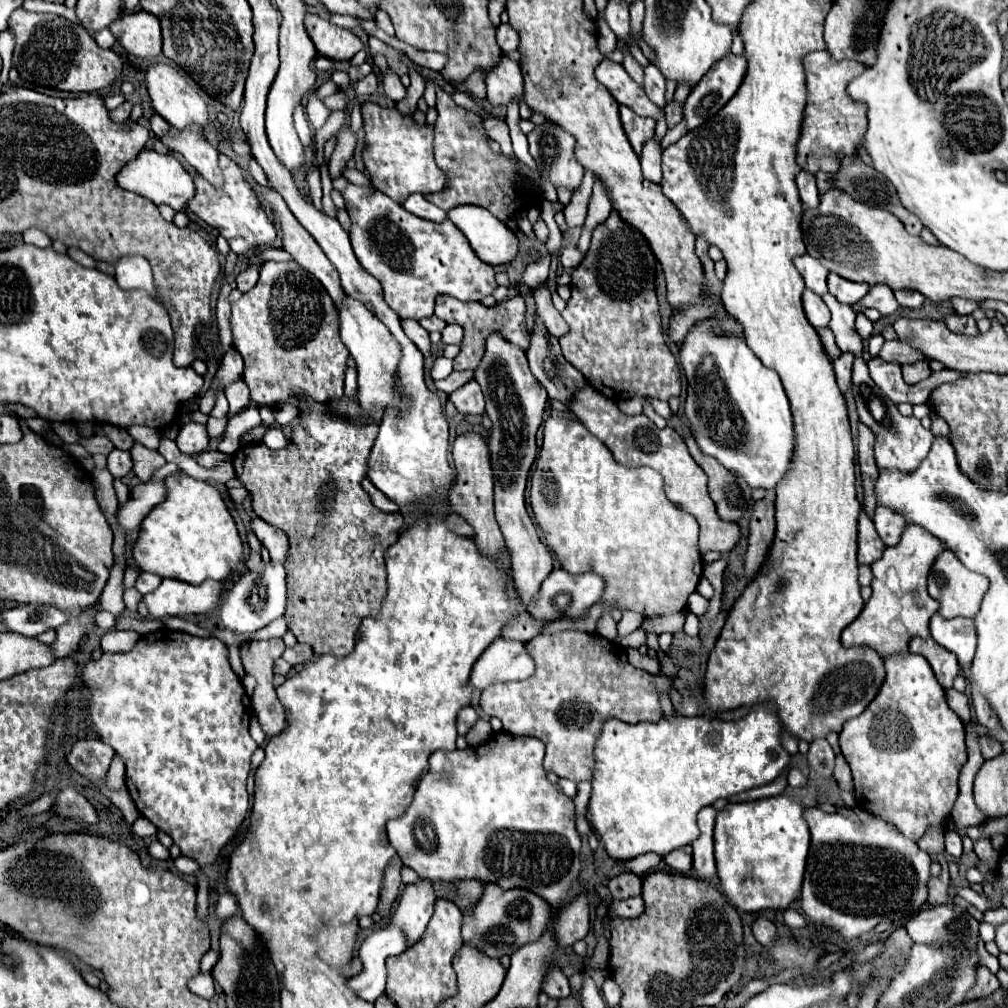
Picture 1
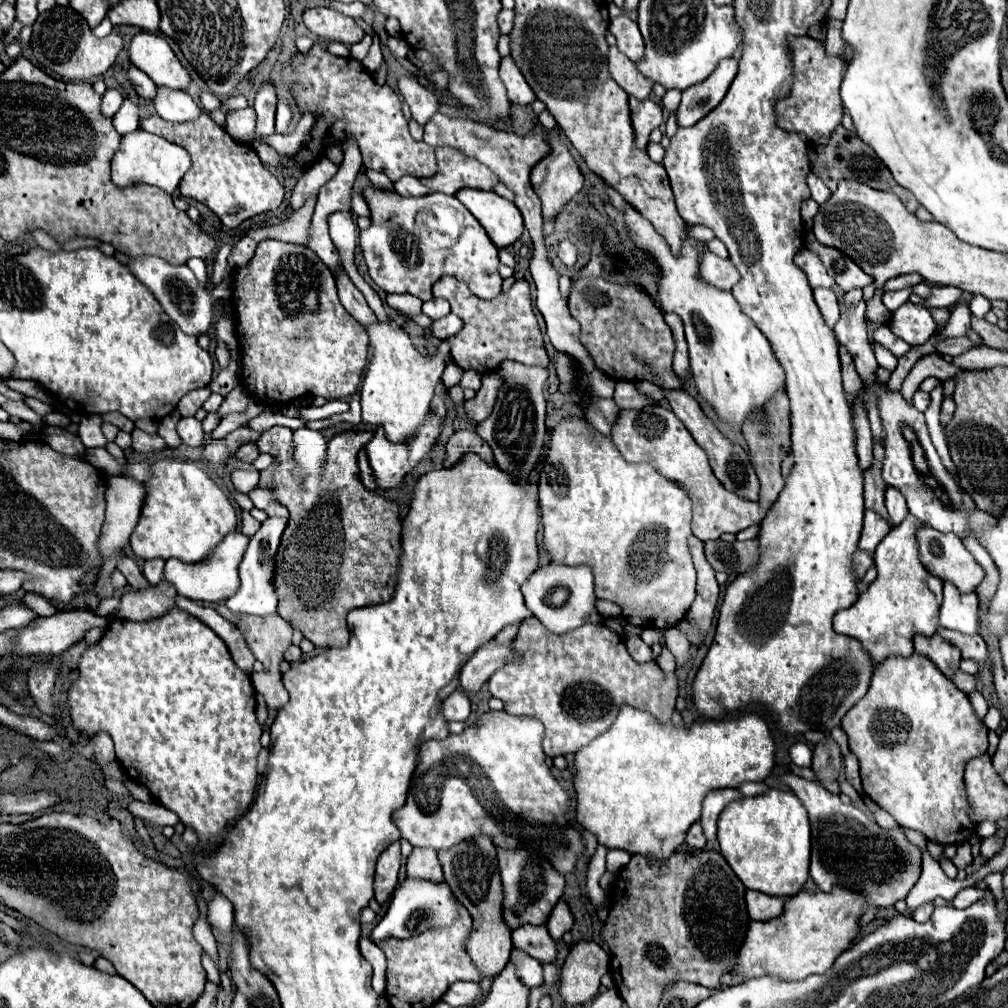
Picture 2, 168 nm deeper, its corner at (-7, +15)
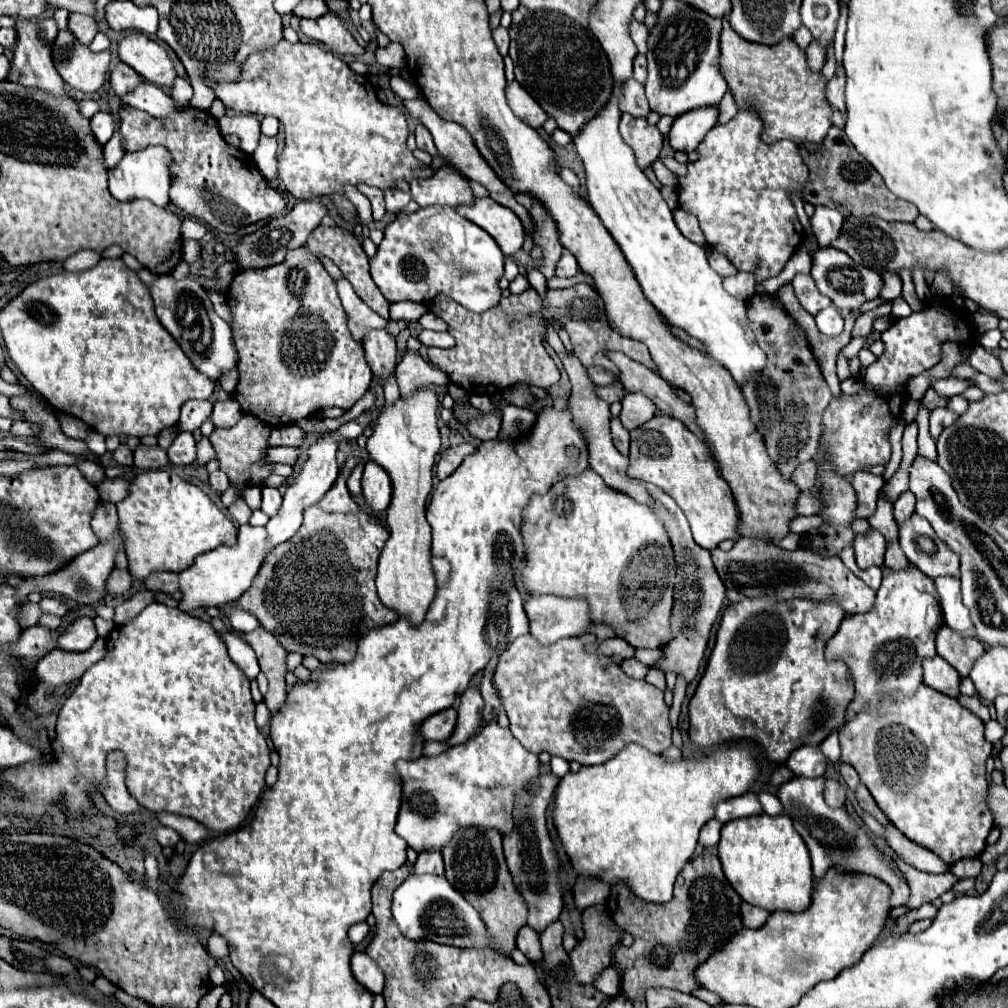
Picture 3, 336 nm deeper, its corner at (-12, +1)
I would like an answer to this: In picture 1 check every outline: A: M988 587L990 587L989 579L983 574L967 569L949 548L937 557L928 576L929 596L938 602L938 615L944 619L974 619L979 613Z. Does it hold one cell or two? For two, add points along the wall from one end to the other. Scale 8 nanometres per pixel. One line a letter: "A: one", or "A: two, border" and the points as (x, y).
A: one

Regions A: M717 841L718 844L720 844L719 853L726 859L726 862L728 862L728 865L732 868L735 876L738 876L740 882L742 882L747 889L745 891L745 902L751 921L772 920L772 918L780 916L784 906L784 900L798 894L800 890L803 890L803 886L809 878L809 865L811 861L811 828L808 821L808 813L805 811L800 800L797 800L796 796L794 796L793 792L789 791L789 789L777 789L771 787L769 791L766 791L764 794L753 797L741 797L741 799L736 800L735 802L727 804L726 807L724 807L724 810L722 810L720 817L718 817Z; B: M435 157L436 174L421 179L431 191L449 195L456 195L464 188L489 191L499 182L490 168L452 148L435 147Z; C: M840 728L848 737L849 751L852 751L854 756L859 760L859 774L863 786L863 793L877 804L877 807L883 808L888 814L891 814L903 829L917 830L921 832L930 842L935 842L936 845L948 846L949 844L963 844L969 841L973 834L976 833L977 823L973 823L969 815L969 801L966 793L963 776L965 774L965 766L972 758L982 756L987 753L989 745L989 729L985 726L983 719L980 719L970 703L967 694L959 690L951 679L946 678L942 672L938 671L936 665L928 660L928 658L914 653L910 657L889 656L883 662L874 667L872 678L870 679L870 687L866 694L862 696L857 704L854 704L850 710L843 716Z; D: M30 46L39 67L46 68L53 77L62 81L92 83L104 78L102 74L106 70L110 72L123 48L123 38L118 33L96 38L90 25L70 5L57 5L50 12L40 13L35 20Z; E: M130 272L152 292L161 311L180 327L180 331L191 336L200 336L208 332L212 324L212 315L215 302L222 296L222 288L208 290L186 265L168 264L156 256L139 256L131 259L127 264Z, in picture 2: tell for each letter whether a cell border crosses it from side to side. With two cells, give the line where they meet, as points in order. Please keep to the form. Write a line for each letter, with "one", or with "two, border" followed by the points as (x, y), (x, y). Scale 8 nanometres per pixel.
A: two, border (747, 889), (755, 889), (784, 899)
B: one
C: one
D: one
E: one

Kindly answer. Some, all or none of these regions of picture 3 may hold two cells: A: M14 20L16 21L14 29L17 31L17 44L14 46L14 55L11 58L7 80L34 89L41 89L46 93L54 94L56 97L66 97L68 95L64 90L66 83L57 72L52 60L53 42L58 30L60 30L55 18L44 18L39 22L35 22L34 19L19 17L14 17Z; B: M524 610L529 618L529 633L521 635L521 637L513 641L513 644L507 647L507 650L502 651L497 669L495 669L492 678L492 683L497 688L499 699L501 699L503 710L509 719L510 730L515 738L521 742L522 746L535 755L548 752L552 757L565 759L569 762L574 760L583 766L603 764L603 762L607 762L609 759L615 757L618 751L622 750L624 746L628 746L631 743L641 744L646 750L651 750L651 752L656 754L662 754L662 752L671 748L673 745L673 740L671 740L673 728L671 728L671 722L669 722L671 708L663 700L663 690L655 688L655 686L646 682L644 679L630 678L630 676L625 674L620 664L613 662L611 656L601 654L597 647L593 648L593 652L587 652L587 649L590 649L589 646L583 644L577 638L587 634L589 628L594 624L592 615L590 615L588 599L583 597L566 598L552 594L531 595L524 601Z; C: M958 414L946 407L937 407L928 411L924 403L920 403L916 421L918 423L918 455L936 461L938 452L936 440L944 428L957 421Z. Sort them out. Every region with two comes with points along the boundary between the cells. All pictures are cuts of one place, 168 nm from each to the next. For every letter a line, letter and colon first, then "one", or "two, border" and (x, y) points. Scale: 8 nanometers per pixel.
A: one
B: two, border (529, 633), (543, 645), (550, 644), (564, 637), (576, 637)
C: two, border (930, 411), (928, 416), (928, 432), (935, 440)

